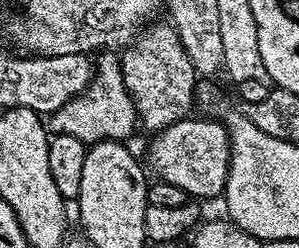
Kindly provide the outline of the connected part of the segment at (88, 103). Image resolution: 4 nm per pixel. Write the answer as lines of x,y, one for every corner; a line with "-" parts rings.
113,52
102,53
100,57
96,59
95,69
92,71
89,86
76,98
71,99
69,102
63,104
57,111
53,112
47,122
48,129
52,131
54,135
66,134
67,136
75,136
77,140
86,144
92,144
94,142
128,141
128,137
134,130
136,132
137,125
137,111
134,108
134,102
131,100
130,94
123,84
121,60
120,57

